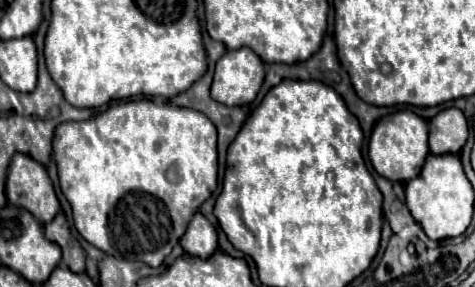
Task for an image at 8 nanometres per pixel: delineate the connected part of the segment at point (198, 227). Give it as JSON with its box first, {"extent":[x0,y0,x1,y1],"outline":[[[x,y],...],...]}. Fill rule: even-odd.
{"extent":[181,213,217,259],"outline":[[[195,213],[185,235],[181,237],[181,247],[195,257],[209,259],[217,251],[217,231],[215,227],[201,215]]]}

